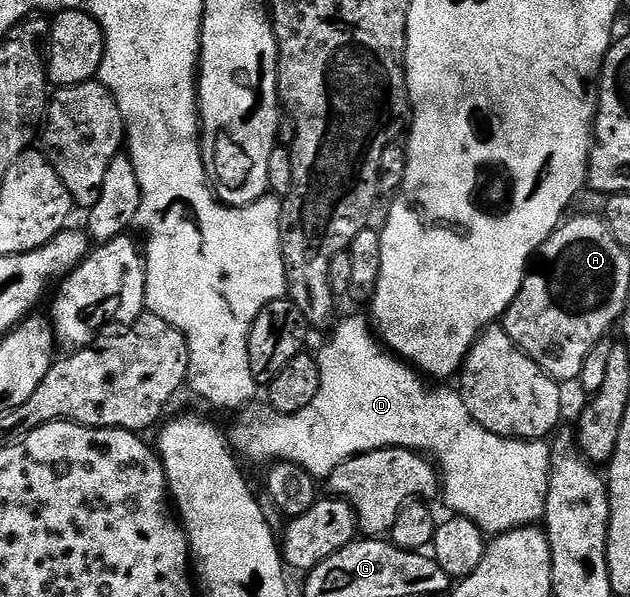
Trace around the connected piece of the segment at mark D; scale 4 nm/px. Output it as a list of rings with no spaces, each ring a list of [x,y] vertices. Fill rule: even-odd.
[[[365,314],[363,315],[350,315],[347,319],[339,318],[336,326],[329,332],[331,335],[330,340],[326,343],[326,348],[320,353],[317,352],[316,358],[320,365],[320,393],[316,393],[312,405],[308,405],[308,409],[300,409],[300,413],[295,415],[282,415],[278,411],[269,409],[263,409],[263,411],[254,411],[255,409],[243,410],[237,416],[237,419],[239,418],[238,424],[231,431],[228,431],[228,439],[232,444],[233,450],[243,460],[245,460],[244,458],[251,459],[254,463],[266,463],[265,465],[273,464],[275,461],[295,463],[300,465],[310,475],[313,475],[315,480],[322,481],[330,476],[332,469],[336,469],[336,465],[340,465],[345,459],[351,459],[353,455],[363,455],[369,451],[379,451],[385,447],[403,447],[409,451],[419,452],[423,456],[436,461],[437,470],[440,472],[440,499],[443,499],[454,510],[451,512],[455,516],[471,519],[487,536],[502,535],[506,531],[511,531],[517,527],[529,527],[537,524],[546,513],[548,481],[550,480],[550,443],[533,439],[505,439],[488,429],[484,429],[475,421],[472,413],[468,413],[468,405],[464,405],[462,396],[457,390],[449,391],[446,388],[449,386],[446,385],[431,385],[406,360],[398,358],[392,351],[387,351],[380,342],[371,320]]]

